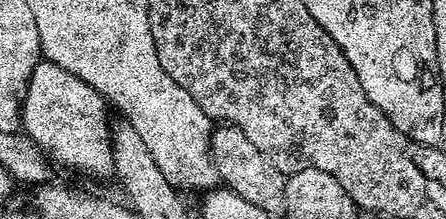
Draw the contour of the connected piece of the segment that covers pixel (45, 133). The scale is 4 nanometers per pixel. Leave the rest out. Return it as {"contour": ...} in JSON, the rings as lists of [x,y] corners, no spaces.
{"contour":[[[40,59],[29,78],[27,90],[23,93],[21,128],[25,135],[43,151],[48,161],[55,163],[56,160],[67,168],[80,168],[83,172],[91,172],[103,167],[106,169],[109,164],[109,142],[106,133],[105,136],[103,134],[101,106],[103,107],[102,97],[93,86],[69,74],[67,70],[61,70],[61,66]]]}

